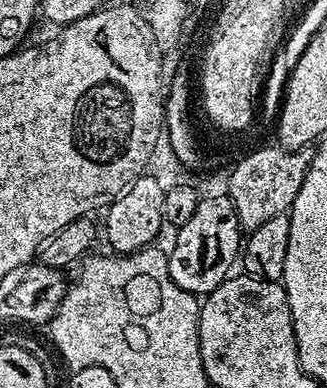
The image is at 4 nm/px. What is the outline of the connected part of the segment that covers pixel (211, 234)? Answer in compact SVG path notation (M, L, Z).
M229 196L216 199L201 198L188 223L177 226L174 246L168 249L170 262L168 271L172 275L172 283L184 291L195 295L205 295L231 276L230 269L240 257L244 244L244 230L238 225L236 207Z

